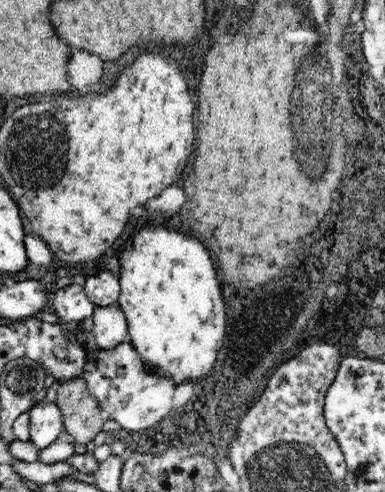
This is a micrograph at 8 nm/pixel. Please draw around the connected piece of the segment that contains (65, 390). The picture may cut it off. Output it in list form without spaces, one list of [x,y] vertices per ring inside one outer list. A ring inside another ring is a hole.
[[[82,376],[61,382],[55,402],[62,410],[64,435],[76,443],[86,446],[102,431],[106,416]]]

